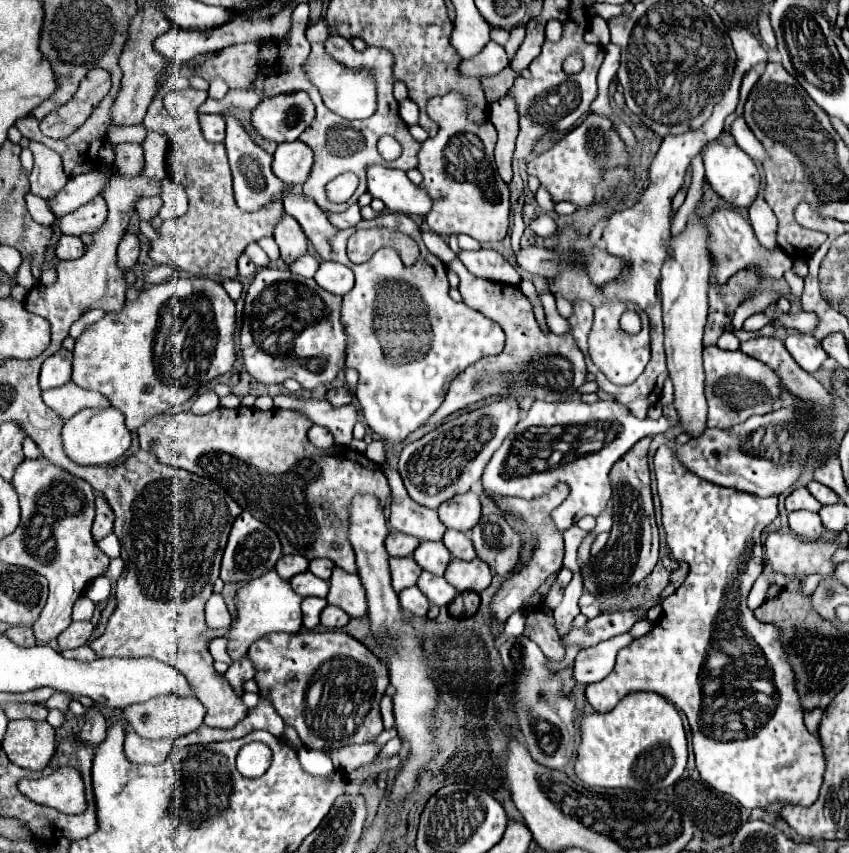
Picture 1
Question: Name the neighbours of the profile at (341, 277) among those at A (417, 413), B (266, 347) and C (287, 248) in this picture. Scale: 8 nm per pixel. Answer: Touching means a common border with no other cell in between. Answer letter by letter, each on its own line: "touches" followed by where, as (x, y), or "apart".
A: touches (345, 266)
B: touches (325, 289)
C: apart

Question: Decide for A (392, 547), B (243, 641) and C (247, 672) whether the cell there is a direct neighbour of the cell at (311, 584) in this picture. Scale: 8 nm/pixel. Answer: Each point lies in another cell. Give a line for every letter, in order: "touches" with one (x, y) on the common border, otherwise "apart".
A: apart
B: touches (294, 590)
C: apart

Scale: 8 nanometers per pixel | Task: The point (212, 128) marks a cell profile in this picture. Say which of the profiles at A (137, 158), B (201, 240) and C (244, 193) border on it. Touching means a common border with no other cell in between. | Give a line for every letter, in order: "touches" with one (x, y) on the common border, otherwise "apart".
A: apart
B: touches (203, 135)
C: touches (225, 128)

